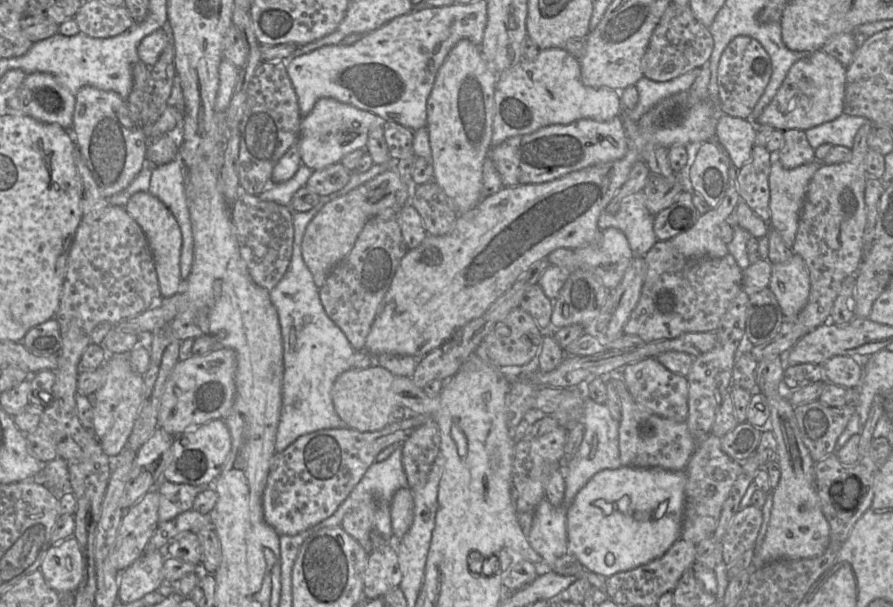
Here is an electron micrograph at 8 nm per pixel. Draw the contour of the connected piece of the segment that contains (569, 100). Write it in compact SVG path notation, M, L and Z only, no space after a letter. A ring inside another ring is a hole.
M564 48L542 49L533 61L521 60L497 75L492 144L499 145L510 137L552 124L566 125L583 118L608 121L617 116L621 116L618 90L584 85L578 58Z

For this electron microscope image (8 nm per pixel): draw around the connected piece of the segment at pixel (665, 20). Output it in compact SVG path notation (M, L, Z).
M670 3L655 27L642 58L643 76L653 81L665 82L692 69L701 68L710 58L713 47L711 33L695 18L690 7Z

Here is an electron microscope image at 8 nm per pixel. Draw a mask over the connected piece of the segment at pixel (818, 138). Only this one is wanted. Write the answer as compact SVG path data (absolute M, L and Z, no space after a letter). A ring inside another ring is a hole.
M843 112L835 120L805 130L805 134L813 149L824 143L851 149L856 133L867 122L871 121L864 117L851 116Z

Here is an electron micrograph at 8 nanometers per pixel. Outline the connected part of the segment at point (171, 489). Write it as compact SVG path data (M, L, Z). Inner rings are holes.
M162 479L156 487L160 496L158 510L159 522L169 521L179 514L191 510L195 497L212 486L213 484L197 486L177 484Z

